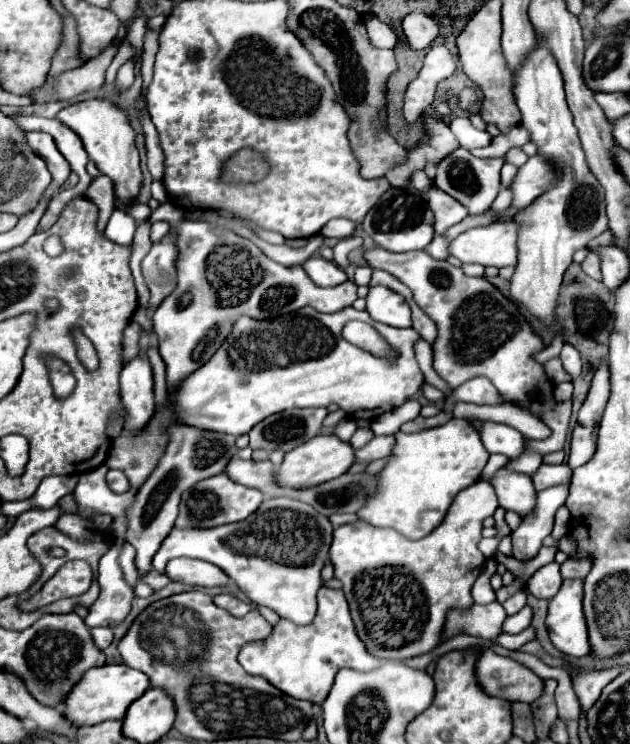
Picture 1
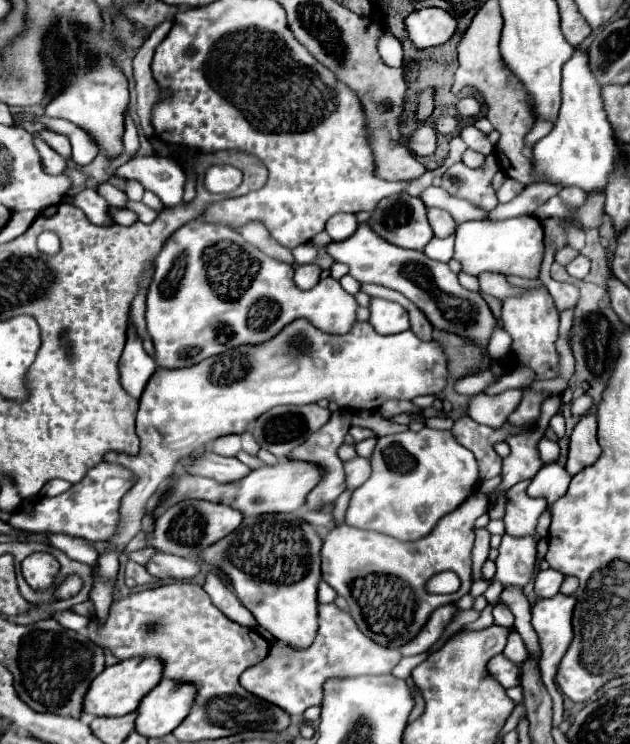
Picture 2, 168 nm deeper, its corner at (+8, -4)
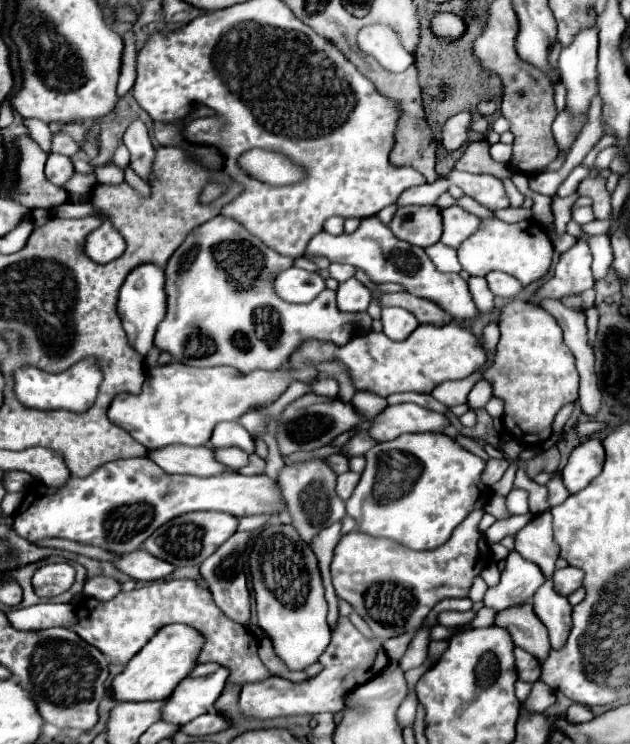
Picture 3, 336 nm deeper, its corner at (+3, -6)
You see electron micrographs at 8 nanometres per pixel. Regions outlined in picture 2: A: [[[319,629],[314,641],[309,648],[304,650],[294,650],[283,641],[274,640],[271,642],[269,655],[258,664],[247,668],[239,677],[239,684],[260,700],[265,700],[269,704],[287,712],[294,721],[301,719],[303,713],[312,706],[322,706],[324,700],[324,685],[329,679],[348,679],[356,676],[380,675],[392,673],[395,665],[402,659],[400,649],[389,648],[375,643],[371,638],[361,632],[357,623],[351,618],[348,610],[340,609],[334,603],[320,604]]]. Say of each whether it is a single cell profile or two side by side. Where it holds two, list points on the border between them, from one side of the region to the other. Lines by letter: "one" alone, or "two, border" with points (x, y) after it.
A: one

